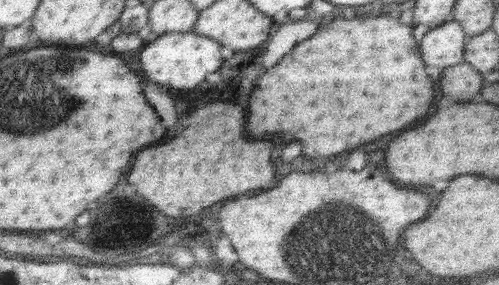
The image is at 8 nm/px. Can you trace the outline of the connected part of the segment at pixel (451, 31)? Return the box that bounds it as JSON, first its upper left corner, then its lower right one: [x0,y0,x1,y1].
[421,20,467,80]

